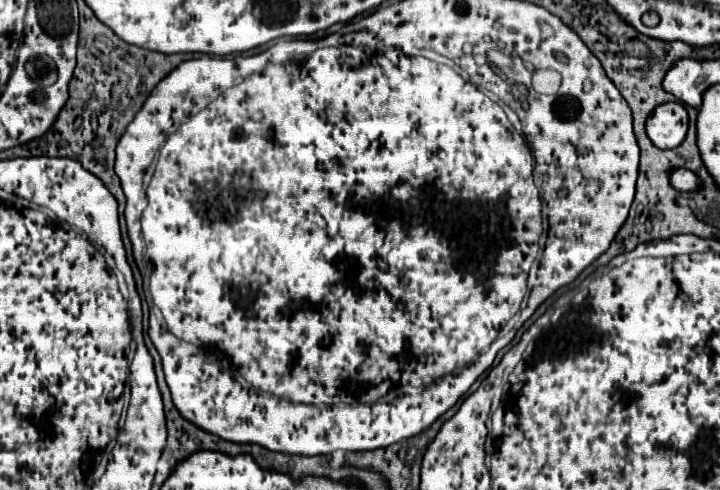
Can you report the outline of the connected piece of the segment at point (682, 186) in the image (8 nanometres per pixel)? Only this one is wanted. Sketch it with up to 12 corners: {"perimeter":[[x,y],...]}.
{"perimeter":[[673,172],[673,186],[681,192],[701,190],[695,172]]}

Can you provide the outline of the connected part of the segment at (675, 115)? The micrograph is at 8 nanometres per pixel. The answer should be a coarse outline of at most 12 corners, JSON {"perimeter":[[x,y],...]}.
{"perimeter":[[681,102],[659,104],[647,120],[657,148],[677,148],[689,116]]}

